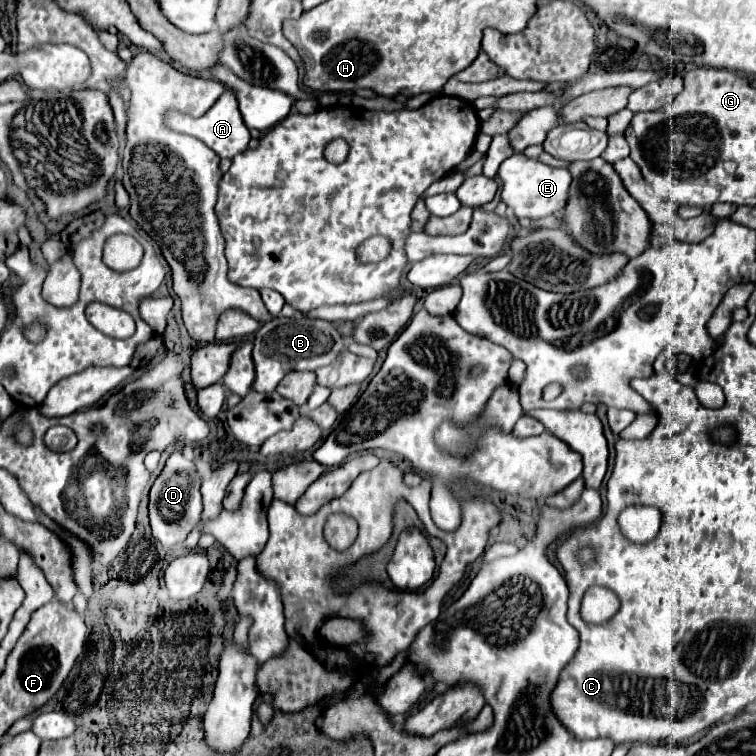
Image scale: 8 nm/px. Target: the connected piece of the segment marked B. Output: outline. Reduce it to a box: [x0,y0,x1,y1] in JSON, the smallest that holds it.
[253,312,345,392]

